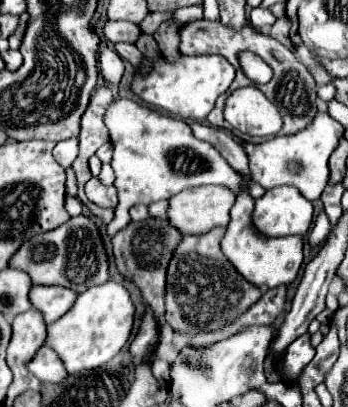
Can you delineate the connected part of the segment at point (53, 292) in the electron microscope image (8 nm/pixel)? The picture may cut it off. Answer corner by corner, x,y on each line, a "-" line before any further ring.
31,287
31,303
45,317
45,323
51,325
55,319
63,317
75,303
77,293
67,287

